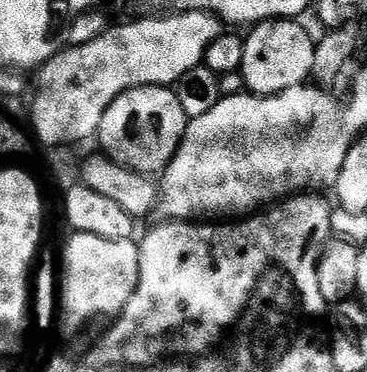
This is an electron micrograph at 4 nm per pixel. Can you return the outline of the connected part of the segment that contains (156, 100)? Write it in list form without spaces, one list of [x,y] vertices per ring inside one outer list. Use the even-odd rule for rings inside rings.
[[[142,85],[114,98],[102,117],[98,141],[104,147],[101,149],[119,164],[127,164],[145,174],[160,174],[179,150],[189,119],[171,87]]]

